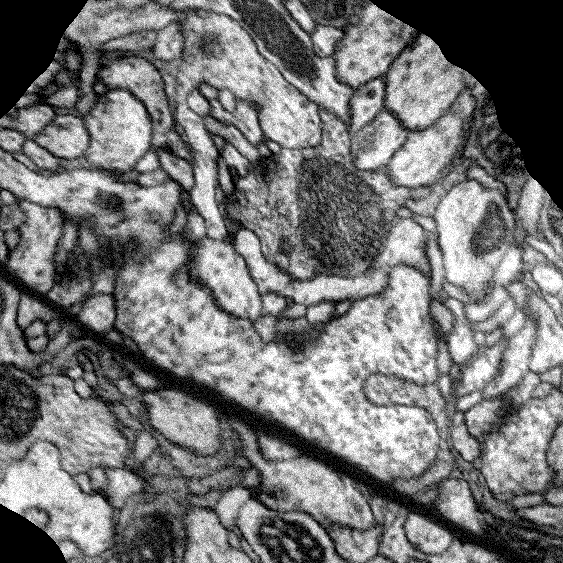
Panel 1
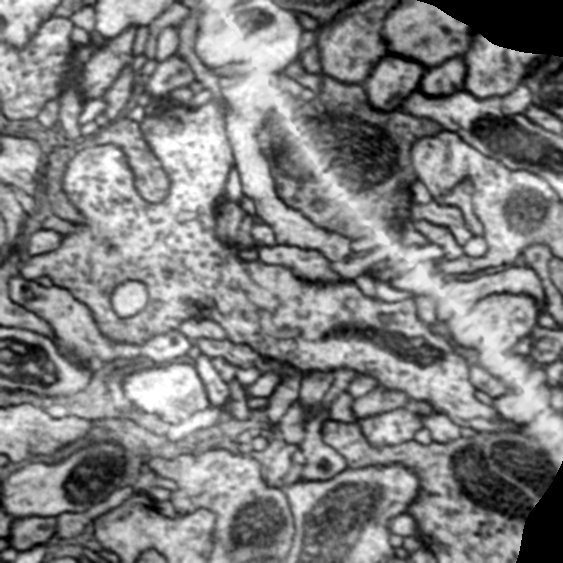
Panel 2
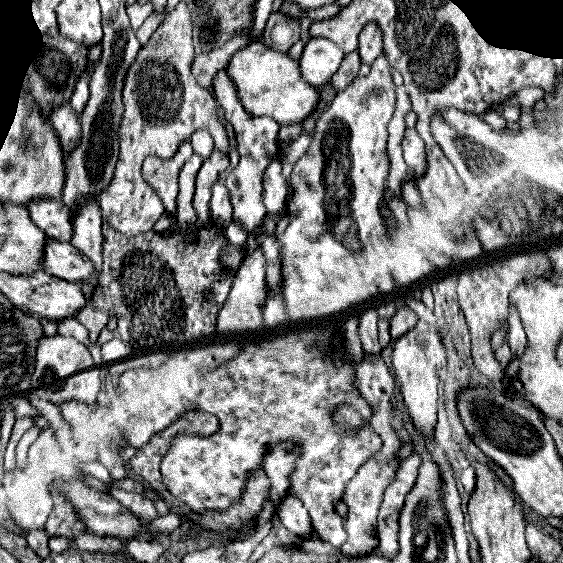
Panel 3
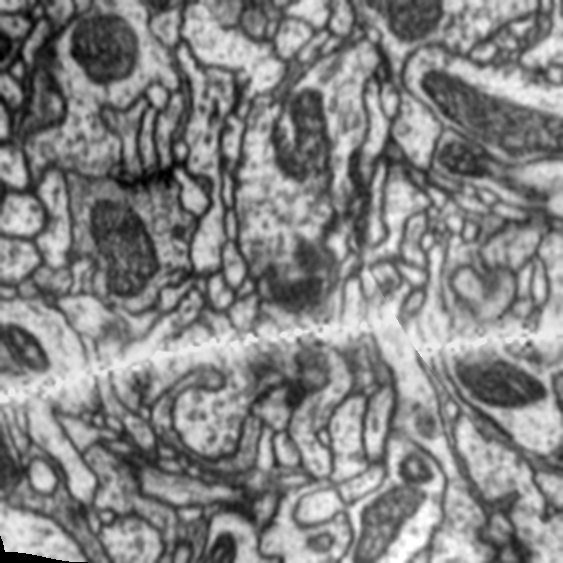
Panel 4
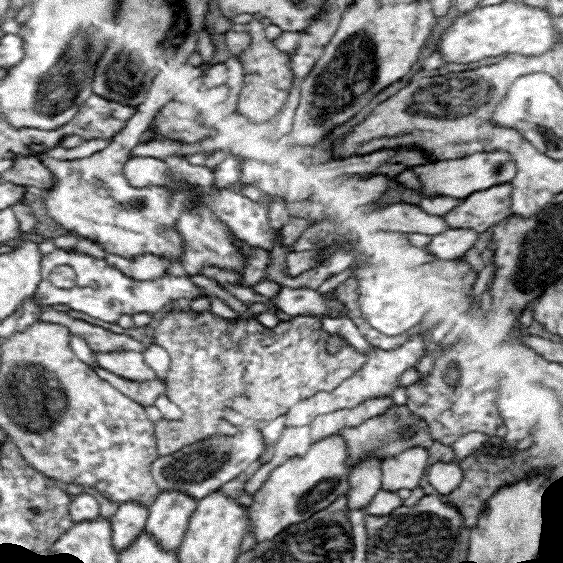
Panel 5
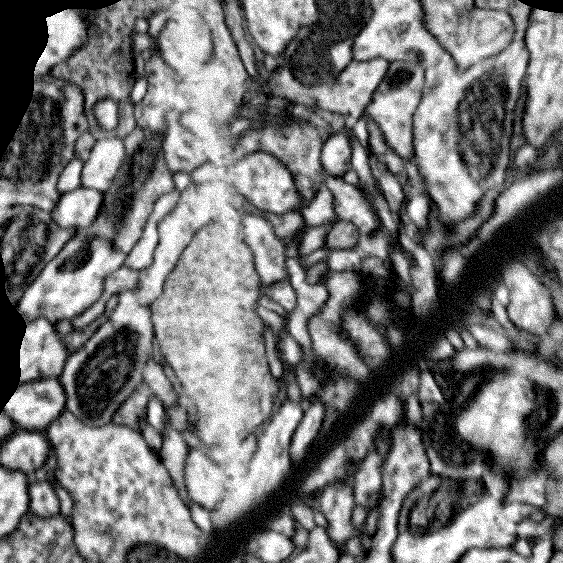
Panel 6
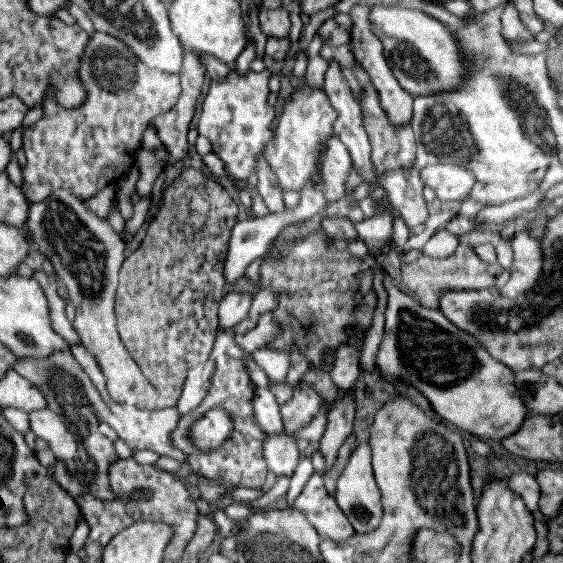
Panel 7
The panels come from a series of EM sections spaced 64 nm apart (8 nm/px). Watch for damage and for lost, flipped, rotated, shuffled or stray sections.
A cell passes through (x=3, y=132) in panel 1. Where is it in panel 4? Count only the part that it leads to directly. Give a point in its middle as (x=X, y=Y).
(x=341, y=22)

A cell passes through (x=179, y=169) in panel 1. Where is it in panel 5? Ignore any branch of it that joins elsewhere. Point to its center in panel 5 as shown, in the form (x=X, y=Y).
(x=147, y=266)

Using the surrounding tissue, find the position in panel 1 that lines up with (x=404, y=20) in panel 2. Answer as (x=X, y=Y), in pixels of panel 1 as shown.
(x=441, y=91)

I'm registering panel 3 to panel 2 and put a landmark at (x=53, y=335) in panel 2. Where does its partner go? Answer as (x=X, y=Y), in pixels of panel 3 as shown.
(x=396, y=495)

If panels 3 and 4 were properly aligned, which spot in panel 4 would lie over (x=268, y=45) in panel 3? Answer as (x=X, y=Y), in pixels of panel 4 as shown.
(x=239, y=30)

